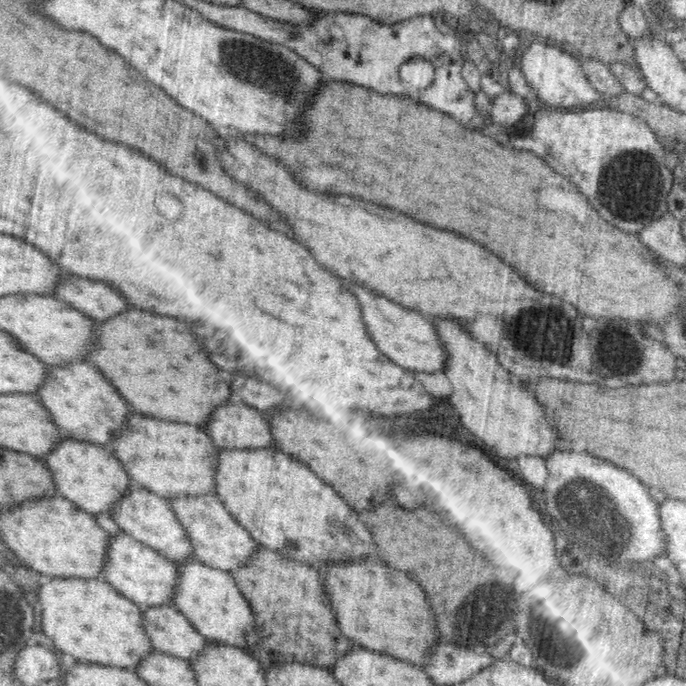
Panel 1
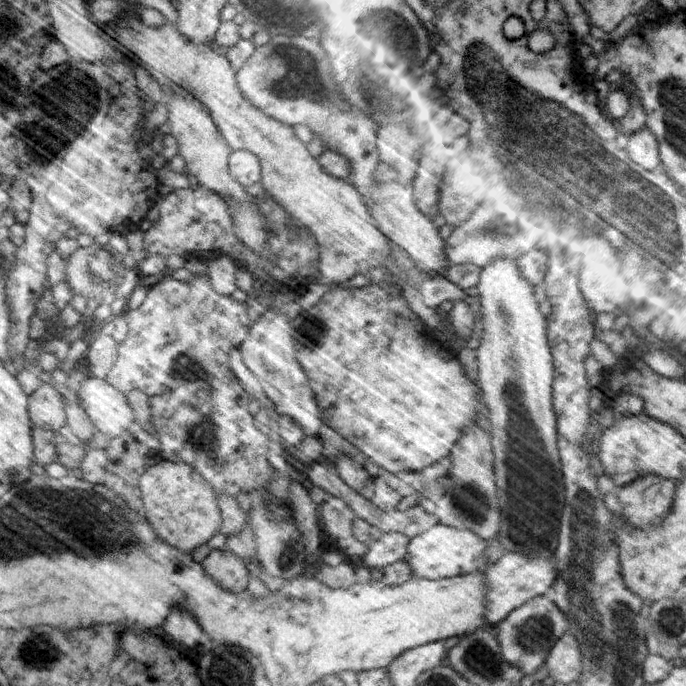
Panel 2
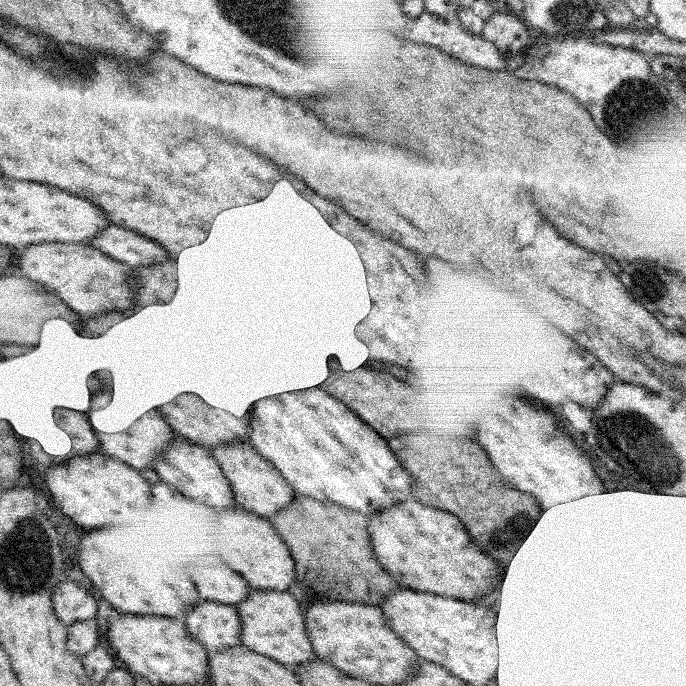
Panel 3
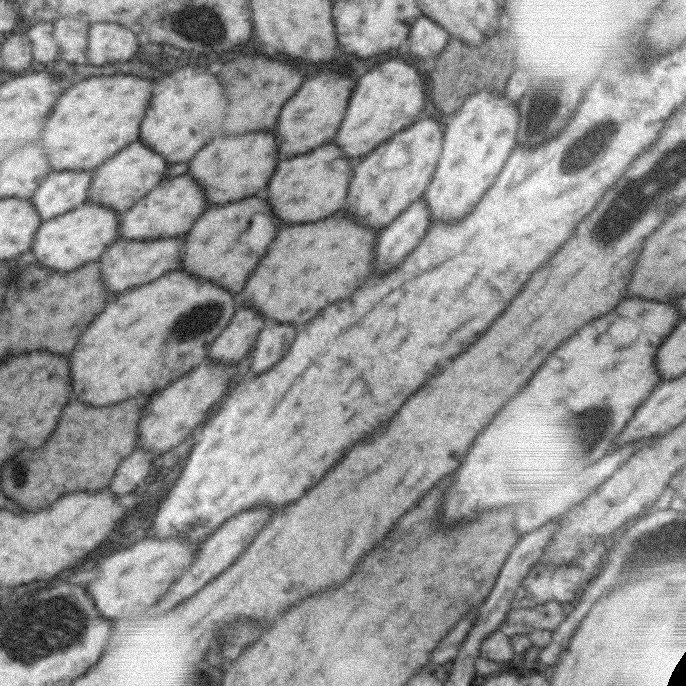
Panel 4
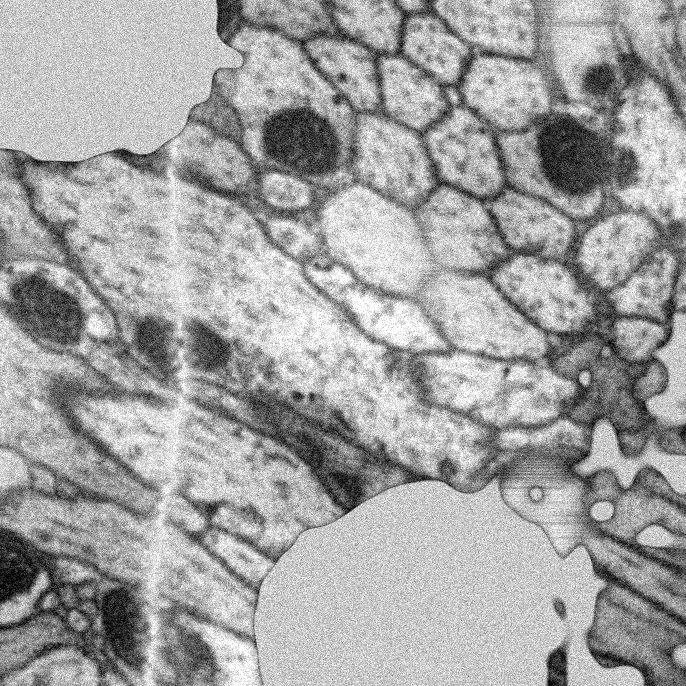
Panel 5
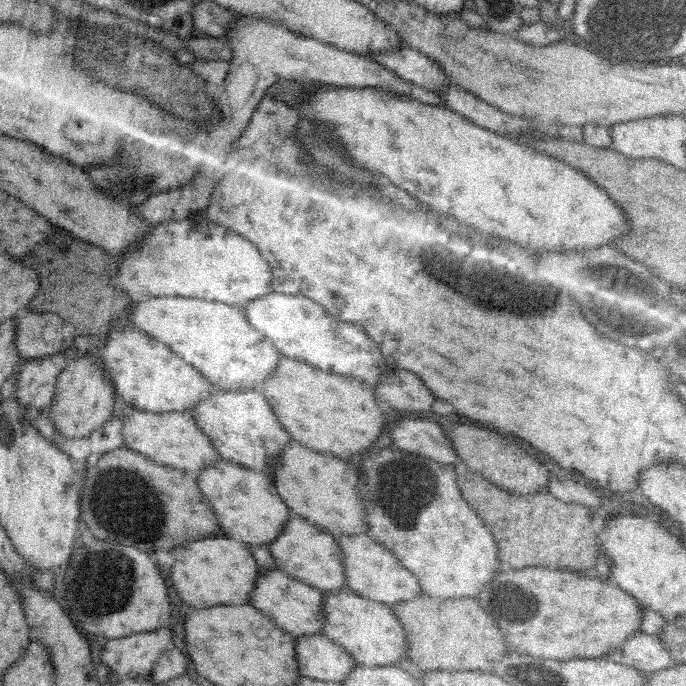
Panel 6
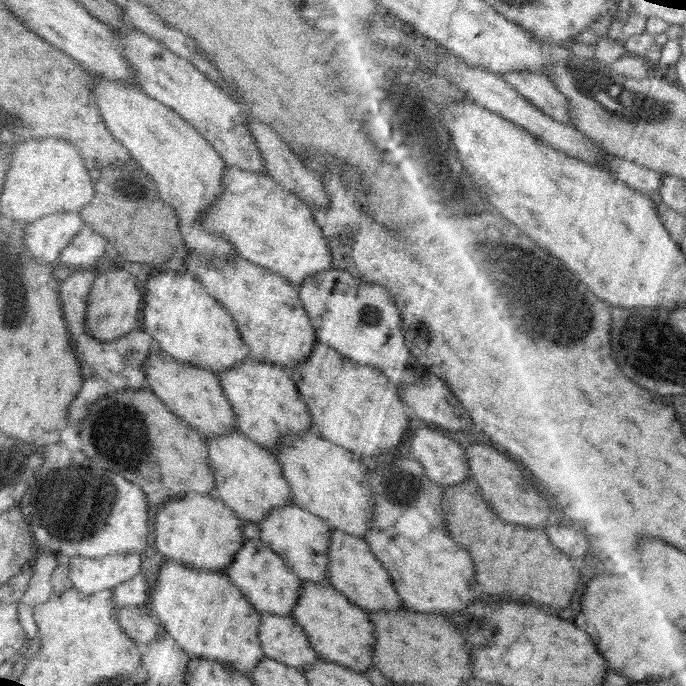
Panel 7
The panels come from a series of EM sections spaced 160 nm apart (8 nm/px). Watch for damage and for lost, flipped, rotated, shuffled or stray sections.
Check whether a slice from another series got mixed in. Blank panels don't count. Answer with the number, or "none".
2

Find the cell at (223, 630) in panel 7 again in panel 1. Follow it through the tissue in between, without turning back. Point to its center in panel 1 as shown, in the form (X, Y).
(88, 619)

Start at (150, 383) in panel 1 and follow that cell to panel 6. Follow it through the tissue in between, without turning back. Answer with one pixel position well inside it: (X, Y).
(336, 413)

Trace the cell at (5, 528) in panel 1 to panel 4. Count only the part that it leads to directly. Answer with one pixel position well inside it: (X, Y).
(185, 111)

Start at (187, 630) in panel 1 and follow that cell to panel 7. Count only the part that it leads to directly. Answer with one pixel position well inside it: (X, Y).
(282, 640)

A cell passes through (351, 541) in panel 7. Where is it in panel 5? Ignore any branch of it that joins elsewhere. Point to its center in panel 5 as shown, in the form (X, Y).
(349, 66)

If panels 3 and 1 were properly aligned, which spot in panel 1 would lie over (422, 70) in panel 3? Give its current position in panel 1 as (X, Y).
(428, 136)

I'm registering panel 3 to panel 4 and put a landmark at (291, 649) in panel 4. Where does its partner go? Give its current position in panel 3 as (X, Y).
(587, 217)

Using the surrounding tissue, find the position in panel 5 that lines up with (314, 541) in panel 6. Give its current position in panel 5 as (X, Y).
(382, 92)

